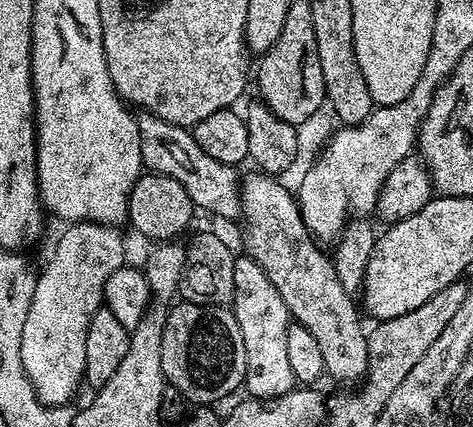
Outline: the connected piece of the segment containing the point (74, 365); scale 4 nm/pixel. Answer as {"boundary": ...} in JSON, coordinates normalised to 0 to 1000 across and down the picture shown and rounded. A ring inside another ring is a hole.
{"boundary":[[[178,515],[173,520],[150,520],[140,527],[142,534],[125,553],[125,564],[116,571],[116,583],[108,590],[108,602],[99,609],[99,621],[74,649],[74,677],[70,679],[70,707],[61,707],[61,735],[53,735],[53,766],[44,773],[44,857],[53,857],[53,876],[61,885],[61,895],[70,895],[70,913],[78,923],[78,932],[91,946],[110,951],[121,946],[150,946],[156,939],[159,916],[167,909],[167,897],[178,897],[180,883],[180,789],[188,782],[188,754],[197,754],[197,735],[205,735],[209,721],[220,719],[218,681],[222,679],[222,660],[233,651],[249,628],[262,625],[264,609],[260,597],[266,595],[268,581],[260,574],[260,553],[249,532],[233,525],[199,525],[195,515]]]}

